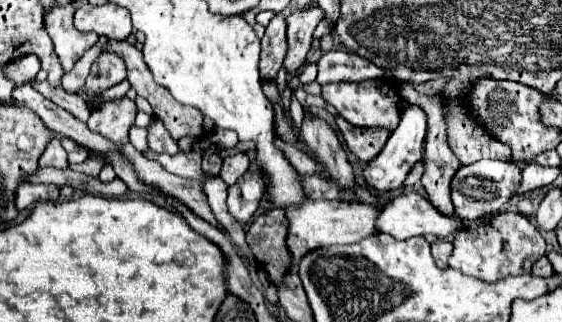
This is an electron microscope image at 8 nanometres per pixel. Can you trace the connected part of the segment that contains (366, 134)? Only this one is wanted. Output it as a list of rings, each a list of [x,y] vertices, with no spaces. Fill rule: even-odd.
[[[337,118],[337,126],[345,138],[347,148],[361,160],[361,162],[369,162],[371,158],[375,158],[375,154],[379,154],[379,150],[383,150],[387,138],[391,136],[391,130],[387,128],[357,128],[349,122],[345,122],[345,118]]]

